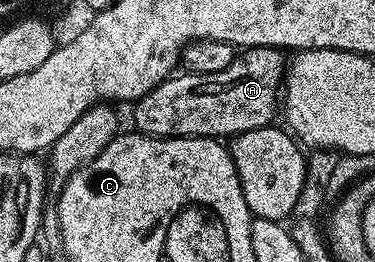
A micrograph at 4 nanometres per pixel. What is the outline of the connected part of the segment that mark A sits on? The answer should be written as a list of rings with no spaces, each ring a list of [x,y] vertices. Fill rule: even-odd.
[[[255,47],[238,52],[233,62],[215,75],[195,75],[182,72],[181,77],[170,75],[147,95],[143,95],[132,106],[133,121],[138,130],[151,137],[212,137],[232,139],[252,129],[263,129],[279,113],[279,98],[283,93],[283,82],[287,68],[287,57],[282,50],[271,47]]]

